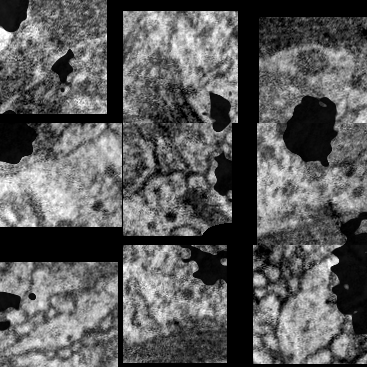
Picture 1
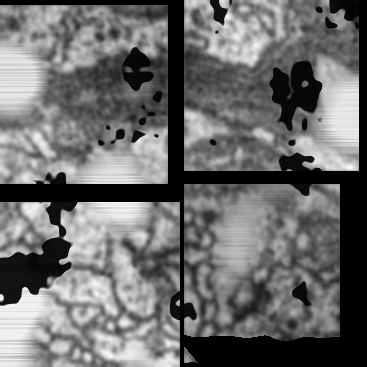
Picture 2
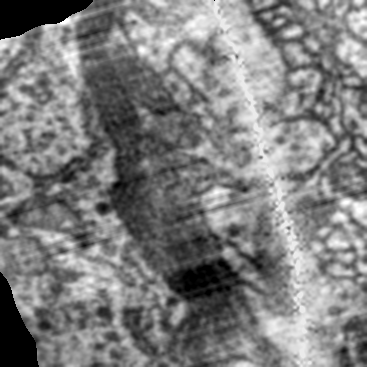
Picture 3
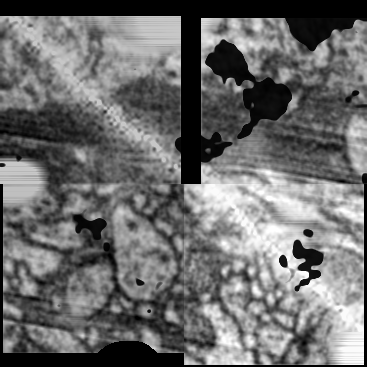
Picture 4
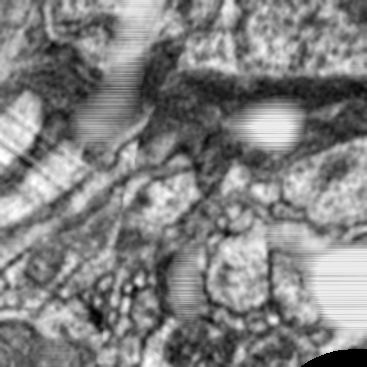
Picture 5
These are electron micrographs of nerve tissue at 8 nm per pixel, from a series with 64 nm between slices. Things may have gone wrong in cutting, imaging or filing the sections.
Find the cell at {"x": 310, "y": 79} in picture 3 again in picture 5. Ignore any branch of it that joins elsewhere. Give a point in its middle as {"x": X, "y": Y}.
{"x": 296, "y": 285}

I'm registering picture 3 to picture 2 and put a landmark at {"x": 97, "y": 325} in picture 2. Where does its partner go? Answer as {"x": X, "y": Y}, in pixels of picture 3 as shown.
{"x": 322, "y": 91}

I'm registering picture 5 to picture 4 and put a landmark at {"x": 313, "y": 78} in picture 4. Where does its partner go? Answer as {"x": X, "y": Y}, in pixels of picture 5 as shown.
{"x": 61, "y": 51}

